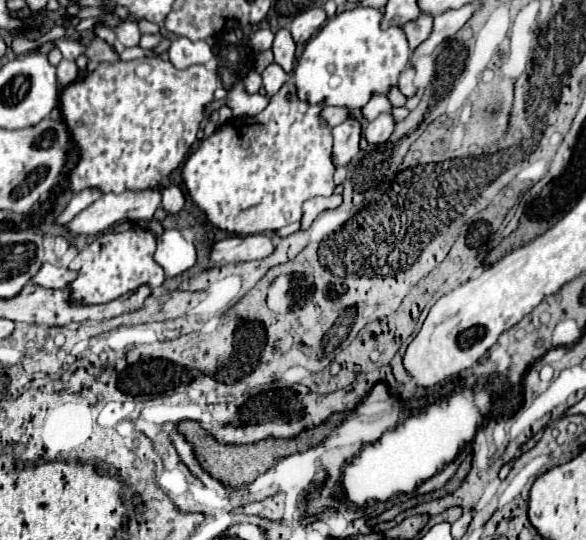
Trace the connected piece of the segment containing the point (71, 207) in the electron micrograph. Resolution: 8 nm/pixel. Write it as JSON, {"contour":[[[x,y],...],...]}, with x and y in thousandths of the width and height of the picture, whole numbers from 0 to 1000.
{"contour":[[[145,350],[145,354],[138,354],[138,357],[131,357],[125,369],[121,369],[121,376],[114,380],[114,387],[94,406],[94,413],[97,417],[108,417],[108,413],[114,413],[114,409],[121,409],[131,394],[138,394],[145,383],[152,383],[159,372],[166,372],[172,365],[172,354],[166,354],[166,350]]]}

